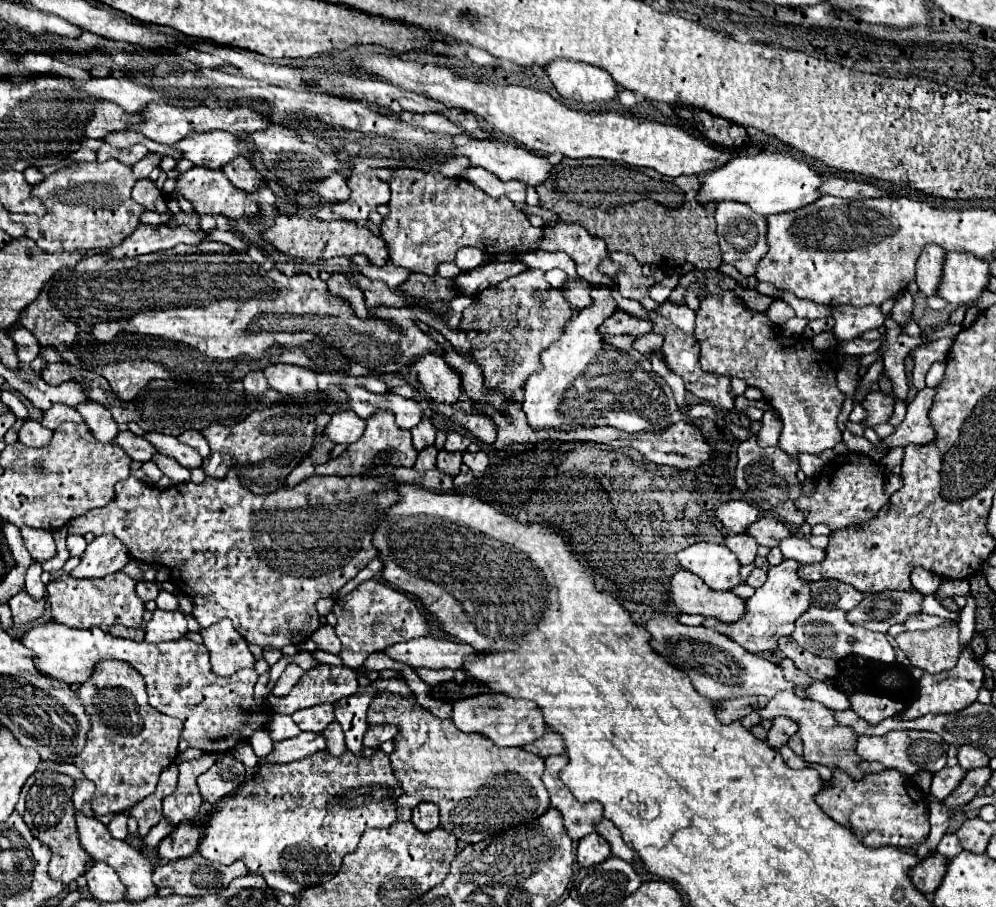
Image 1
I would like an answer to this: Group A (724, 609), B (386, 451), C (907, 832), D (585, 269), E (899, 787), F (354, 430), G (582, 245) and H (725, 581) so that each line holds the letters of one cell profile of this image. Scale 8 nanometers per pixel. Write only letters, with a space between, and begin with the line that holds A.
A
B
C E
D G
F
H

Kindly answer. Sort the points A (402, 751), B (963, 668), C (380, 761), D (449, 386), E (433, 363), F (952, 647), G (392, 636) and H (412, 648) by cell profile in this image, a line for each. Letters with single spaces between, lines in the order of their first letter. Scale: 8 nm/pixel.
A
B
C
D E
F
G
H

